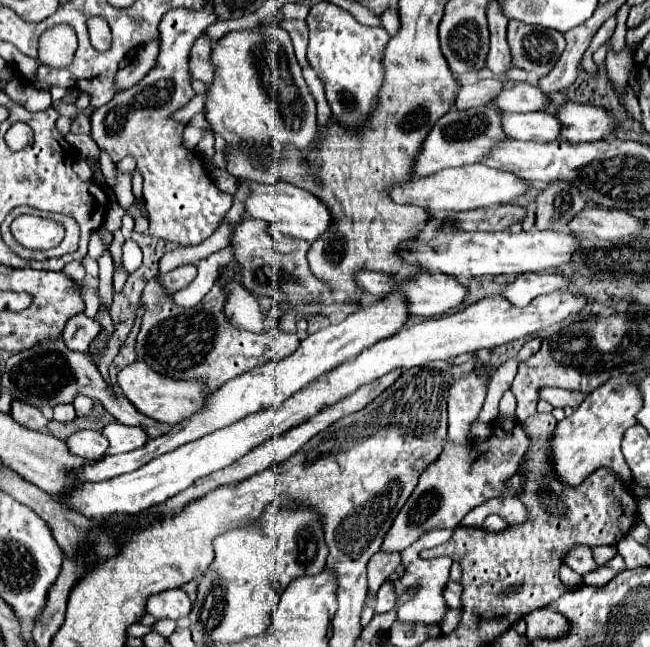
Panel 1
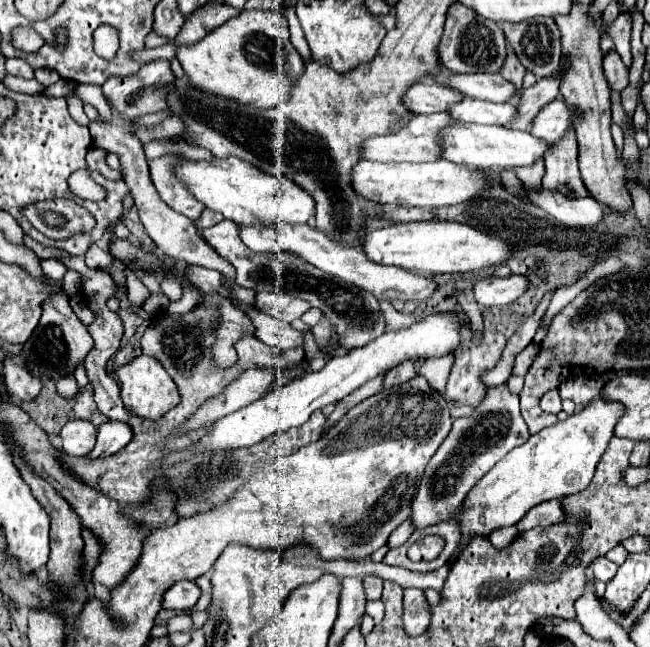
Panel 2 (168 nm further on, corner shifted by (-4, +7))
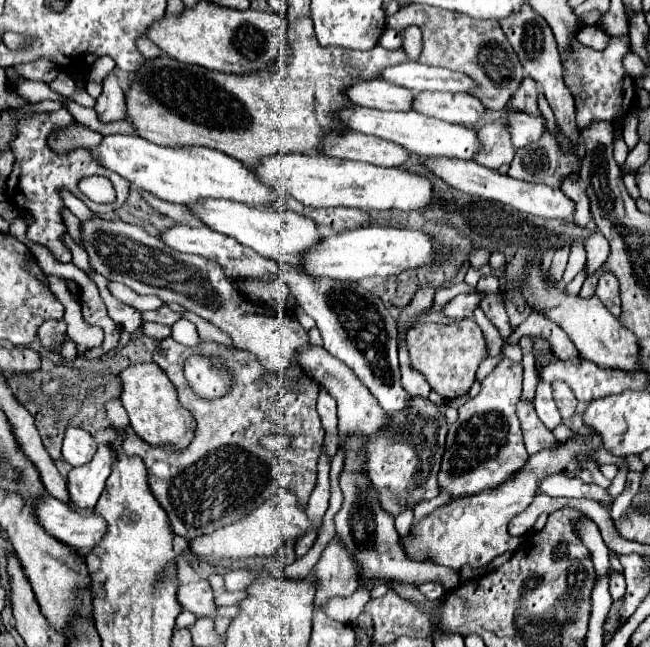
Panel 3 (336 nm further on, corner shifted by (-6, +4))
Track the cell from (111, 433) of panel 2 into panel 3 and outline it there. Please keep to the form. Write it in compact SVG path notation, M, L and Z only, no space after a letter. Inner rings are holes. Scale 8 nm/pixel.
M100 443L94 459L82 467L74 467L68 473L68 491L72 499L72 507L80 511L92 511L94 503L98 501L104 481L110 475L110 469L116 461L116 451L110 443Z

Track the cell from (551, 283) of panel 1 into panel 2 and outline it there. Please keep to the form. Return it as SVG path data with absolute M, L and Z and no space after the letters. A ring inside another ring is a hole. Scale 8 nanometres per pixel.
M514 274L508 278L488 276L484 280L478 280L472 288L474 300L486 308L510 304L526 290L528 290L528 280L524 276L514 276Z

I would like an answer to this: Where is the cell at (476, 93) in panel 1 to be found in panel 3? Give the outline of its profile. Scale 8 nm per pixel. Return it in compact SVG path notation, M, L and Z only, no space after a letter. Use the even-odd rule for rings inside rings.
M382 79L362 81L354 89L348 89L346 93L350 101L356 105L374 107L382 111L412 111L416 99L410 89Z

